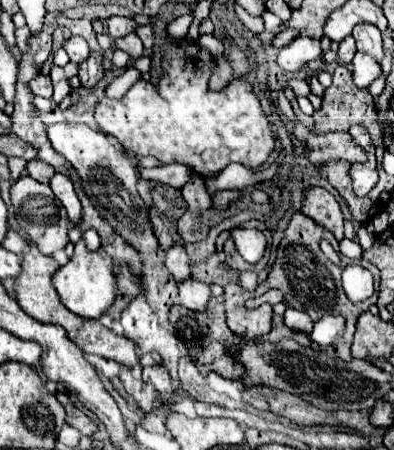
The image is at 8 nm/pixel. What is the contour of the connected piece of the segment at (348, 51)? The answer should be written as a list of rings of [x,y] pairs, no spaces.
[[[348,36],[348,38],[344,38],[344,40],[340,42],[340,46],[338,46],[338,60],[340,60],[340,64],[348,66],[348,64],[352,62],[354,54],[356,54],[356,44],[354,44],[354,38]]]

